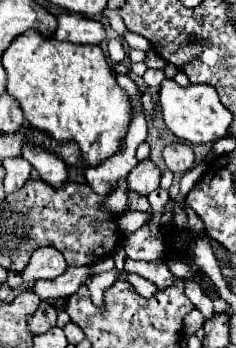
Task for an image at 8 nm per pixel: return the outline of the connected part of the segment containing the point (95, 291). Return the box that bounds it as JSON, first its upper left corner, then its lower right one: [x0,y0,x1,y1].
[85,270,117,306]

